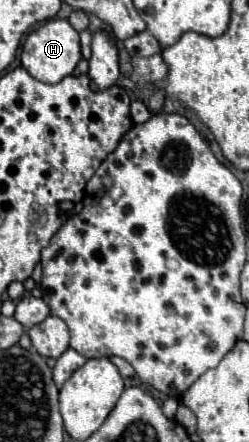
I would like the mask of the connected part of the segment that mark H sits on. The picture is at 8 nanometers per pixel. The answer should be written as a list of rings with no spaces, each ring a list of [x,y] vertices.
[[[50,19],[46,23],[42,23],[38,29],[34,29],[28,39],[24,41],[22,53],[20,53],[20,61],[22,67],[28,69],[28,73],[42,81],[42,83],[58,83],[64,77],[68,77],[76,63],[82,59],[80,53],[80,39],[78,39],[78,31],[74,31],[74,27],[70,27],[70,23],[66,19]]]

